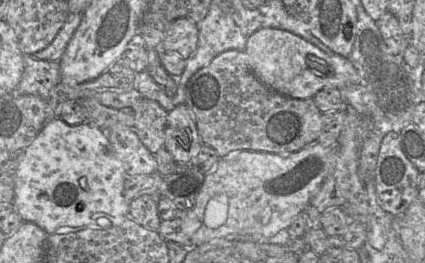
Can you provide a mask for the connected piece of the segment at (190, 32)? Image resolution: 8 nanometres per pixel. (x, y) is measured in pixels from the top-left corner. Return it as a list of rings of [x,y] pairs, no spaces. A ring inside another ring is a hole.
[[[177,18],[167,27],[160,50],[176,52],[189,59],[197,50],[198,24],[189,18]]]

